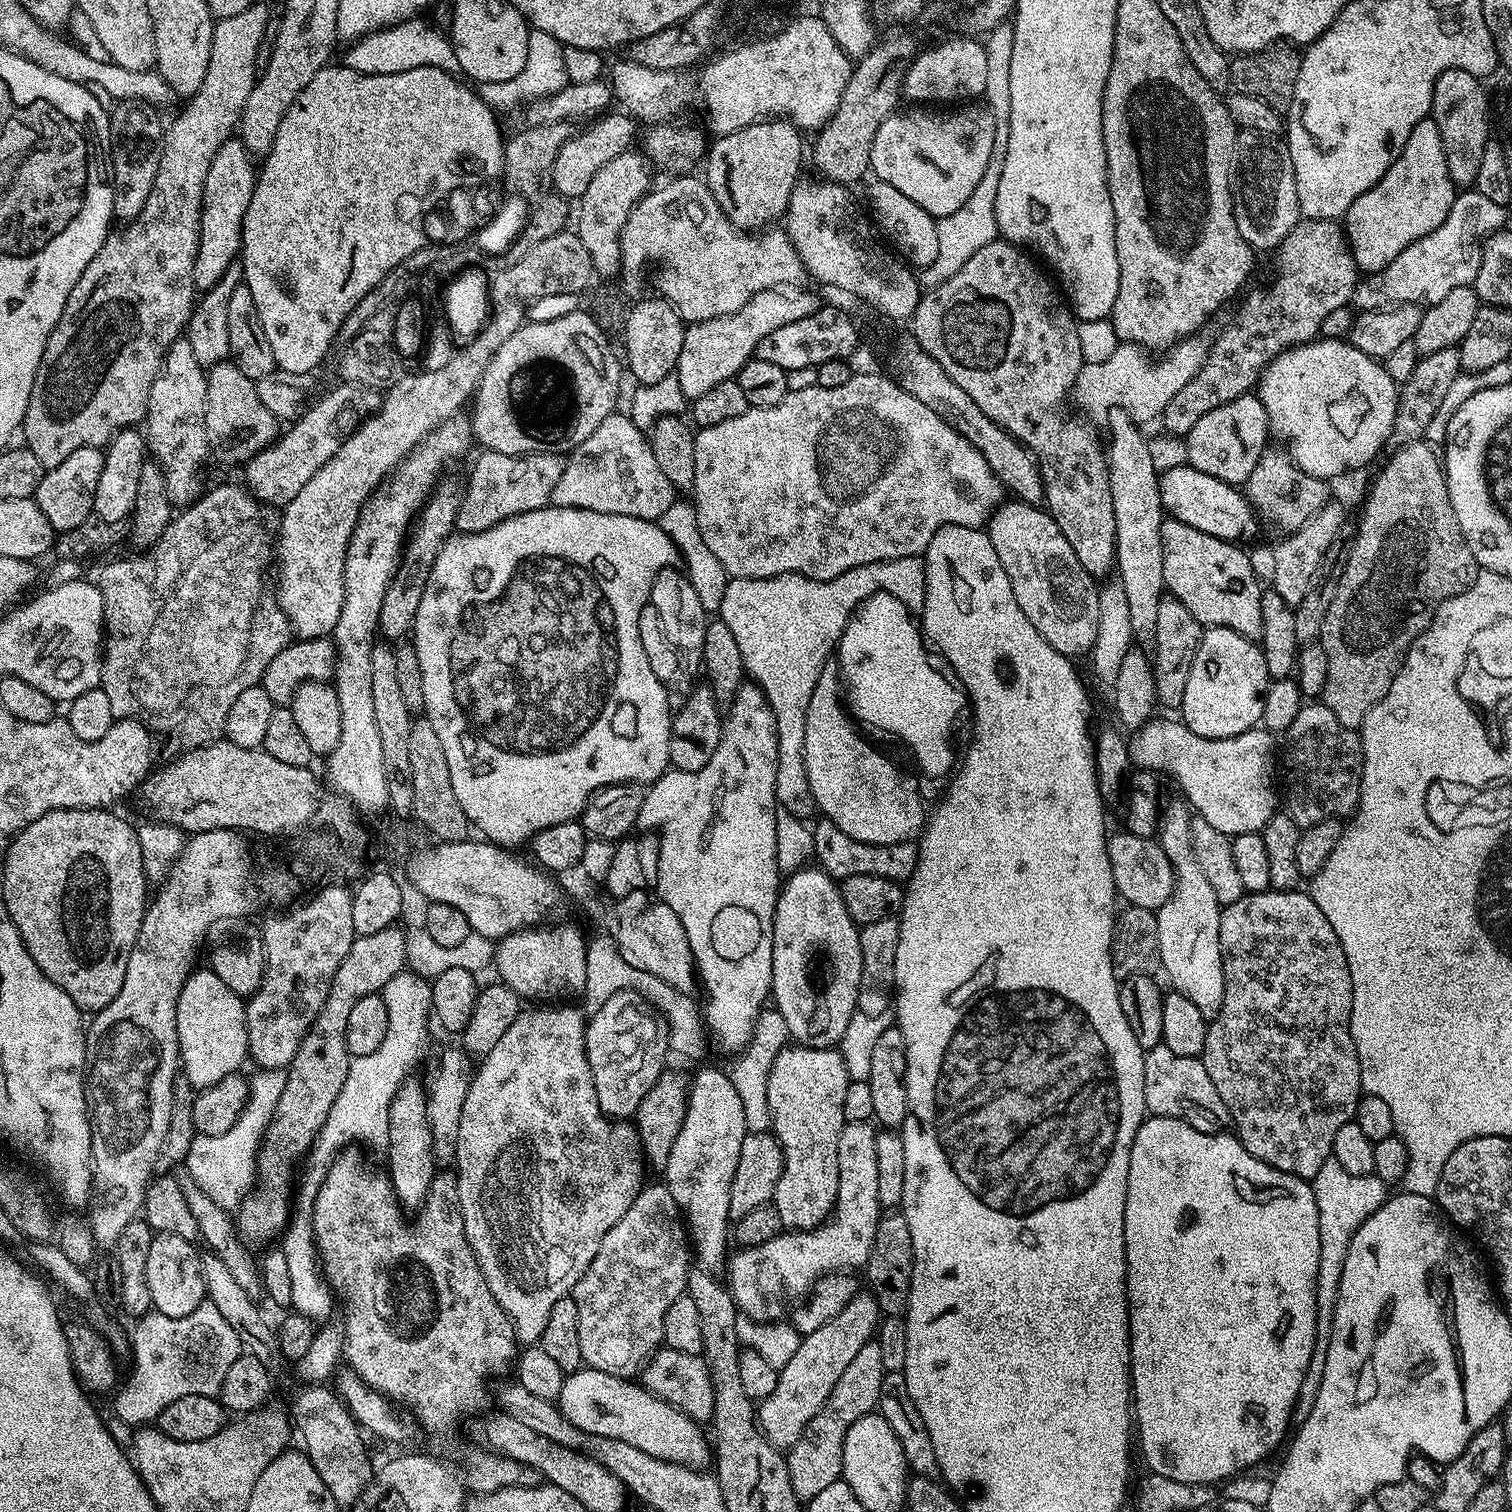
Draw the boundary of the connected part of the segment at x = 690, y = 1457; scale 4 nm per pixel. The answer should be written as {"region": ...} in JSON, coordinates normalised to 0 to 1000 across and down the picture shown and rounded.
{"region":[[[384,903],[381,907],[375,908],[372,914],[372,919],[369,925],[369,931],[378,942],[382,943],[391,950],[398,951],[409,951],[415,954],[416,956],[422,956],[422,959],[427,959],[433,964],[438,964],[443,967],[453,968],[457,971],[465,972],[466,968],[470,966],[470,952],[466,950],[466,947],[461,940],[456,938],[454,935],[442,929],[437,923],[433,923],[426,917],[425,915],[419,914],[417,912],[406,909],[401,909],[398,906],[393,906],[388,903]]]}

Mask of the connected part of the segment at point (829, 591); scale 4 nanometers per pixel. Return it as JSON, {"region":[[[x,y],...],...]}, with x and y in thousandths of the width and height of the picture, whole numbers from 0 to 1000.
{"region":[[[608,368],[591,369],[567,374],[554,380],[554,382],[548,384],[536,384],[530,380],[517,380],[512,382],[493,382],[487,381],[482,383],[480,392],[478,395],[475,409],[483,414],[488,424],[488,430],[491,430],[491,438],[493,445],[507,459],[509,470],[512,470],[512,478],[515,485],[515,509],[513,510],[513,530],[528,542],[534,543],[534,540],[539,540],[541,535],[538,525],[536,525],[536,517],[533,517],[533,470],[536,467],[536,459],[538,459],[538,453],[541,452],[541,446],[544,446],[546,439],[554,431],[554,426],[558,421],[563,405],[571,396],[581,391],[586,391],[594,396],[603,406],[611,404],[612,398],[612,380],[611,372]]]}

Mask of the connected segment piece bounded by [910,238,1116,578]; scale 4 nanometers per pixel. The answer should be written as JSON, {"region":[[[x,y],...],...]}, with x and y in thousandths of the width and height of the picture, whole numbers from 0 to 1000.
{"region":[[[663,157],[649,163],[632,183],[609,195],[602,212],[602,222],[628,251],[644,263],[644,269],[652,276],[667,286],[685,302],[688,315],[692,321],[692,338],[700,345],[700,351],[702,351],[705,358],[710,361],[713,372],[716,372],[722,382],[729,382],[736,378],[738,372],[737,329],[734,327],[731,294],[729,291],[728,294],[722,283],[723,281],[716,274],[706,273],[712,251],[718,240],[716,226],[713,226],[713,212],[699,188],[690,183],[691,178],[680,169],[682,169],[679,166]]]}

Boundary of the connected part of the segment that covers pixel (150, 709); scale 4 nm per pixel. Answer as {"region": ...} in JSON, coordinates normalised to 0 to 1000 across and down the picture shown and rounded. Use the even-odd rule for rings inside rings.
{"region":[[[146,320],[144,323],[140,323],[134,326],[130,330],[130,333],[125,333],[121,337],[120,340],[114,341],[112,346],[110,348],[110,351],[104,356],[104,358],[97,363],[95,366],[90,366],[93,368],[87,368],[85,370],[74,370],[66,378],[66,384],[65,383],[65,388],[67,393],[67,401],[69,401],[69,425],[67,427],[67,436],[66,437],[66,454],[67,456],[70,459],[70,462],[73,464],[73,470],[77,476],[91,476],[94,479],[97,479],[101,485],[105,484],[116,484],[116,487],[119,489],[120,495],[126,496],[128,495],[134,495],[136,492],[140,492],[141,489],[145,489],[148,487],[148,481],[149,480],[149,472],[152,472],[152,467],[155,467],[155,464],[160,458],[166,455],[170,454],[174,450],[175,444],[176,440],[179,440],[184,433],[187,433],[187,430],[189,427],[194,425],[194,419],[193,417],[193,412],[190,411],[190,406],[185,403],[185,398],[183,396],[183,392],[179,388],[179,384],[177,386],[177,373],[181,372],[181,370],[181,341],[179,341],[178,337],[173,333],[163,322],[156,320]]]}

